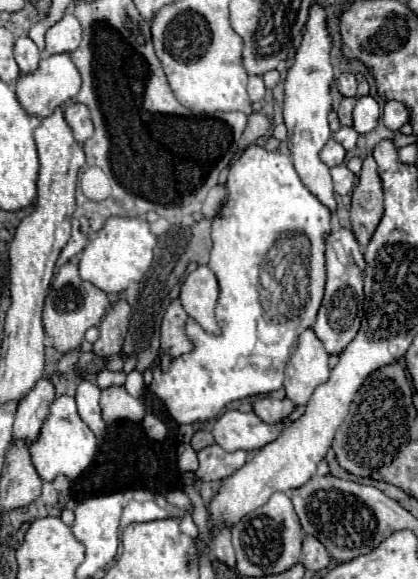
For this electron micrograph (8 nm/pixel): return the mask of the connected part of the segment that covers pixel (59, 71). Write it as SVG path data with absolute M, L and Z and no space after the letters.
M59 53L59 55L49 55L43 57L39 63L39 69L33 75L23 75L19 77L17 83L17 99L23 105L25 111L37 115L37 117L49 117L57 107L65 105L67 101L75 99L75 95L81 89L81 73L71 61L69 53Z

